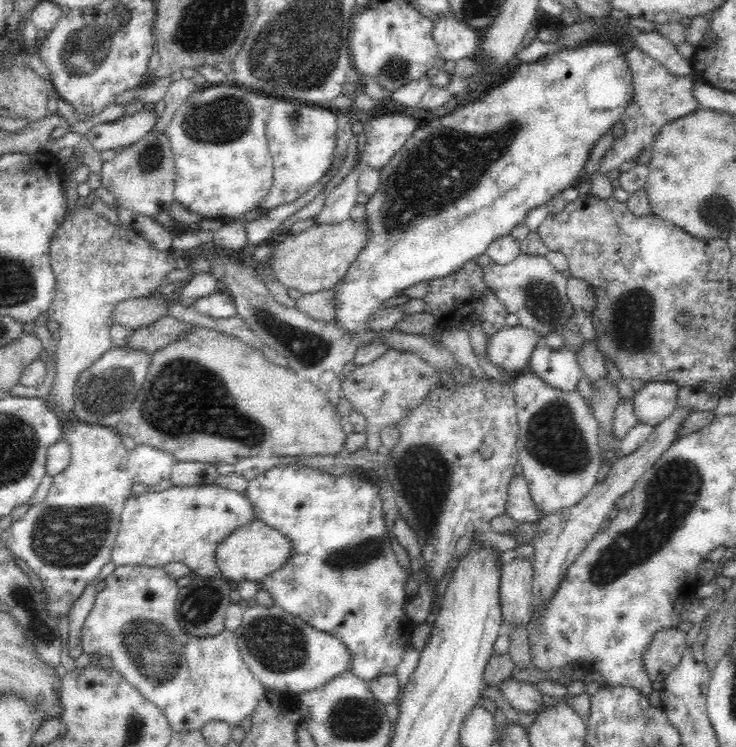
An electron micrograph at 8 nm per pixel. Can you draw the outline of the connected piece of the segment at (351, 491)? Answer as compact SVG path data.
M280 464L280 466L274 466L274 468L270 468L270 470L262 472L262 474L254 476L252 480L249 480L245 493L250 498L250 501L254 503L256 519L260 519L266 525L282 532L282 535L290 537L290 543L292 543L292 552L290 552L290 558L286 560L286 564L282 564L282 568L278 568L278 570L270 573L269 576L260 581L262 589L268 591L274 597L274 605L278 605L278 607L282 607L282 609L291 615L306 621L306 623L318 629L318 631L336 635L338 639L342 640L342 643L350 649L350 655L352 655L350 672L354 673L358 678L368 682L373 678L385 674L396 675L396 668L398 668L398 664L402 661L402 656L404 656L406 648L408 648L414 623L404 610L404 603L408 598L404 592L404 587L409 577L407 572L398 564L394 551L392 551L384 522L379 488L370 482L366 474L358 474L358 476L334 476L333 473L322 472L317 468L310 468L309 466L298 466L297 464L286 466L285 464Z

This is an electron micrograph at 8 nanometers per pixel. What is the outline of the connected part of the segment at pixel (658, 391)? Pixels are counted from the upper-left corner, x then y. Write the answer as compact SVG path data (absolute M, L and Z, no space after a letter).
M648 381L644 388L634 394L634 414L638 423L655 427L668 418L677 407L676 398L680 386L676 382Z

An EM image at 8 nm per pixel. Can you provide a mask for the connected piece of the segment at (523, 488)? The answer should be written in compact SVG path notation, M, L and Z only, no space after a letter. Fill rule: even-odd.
M515 475L510 480L505 512L518 523L534 523L543 516L528 491L528 483L523 475Z

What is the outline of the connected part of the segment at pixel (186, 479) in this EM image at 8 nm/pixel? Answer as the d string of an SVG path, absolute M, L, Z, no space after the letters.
M174 459L171 466L171 482L174 486L212 484L218 472L217 465L200 461L179 461Z

